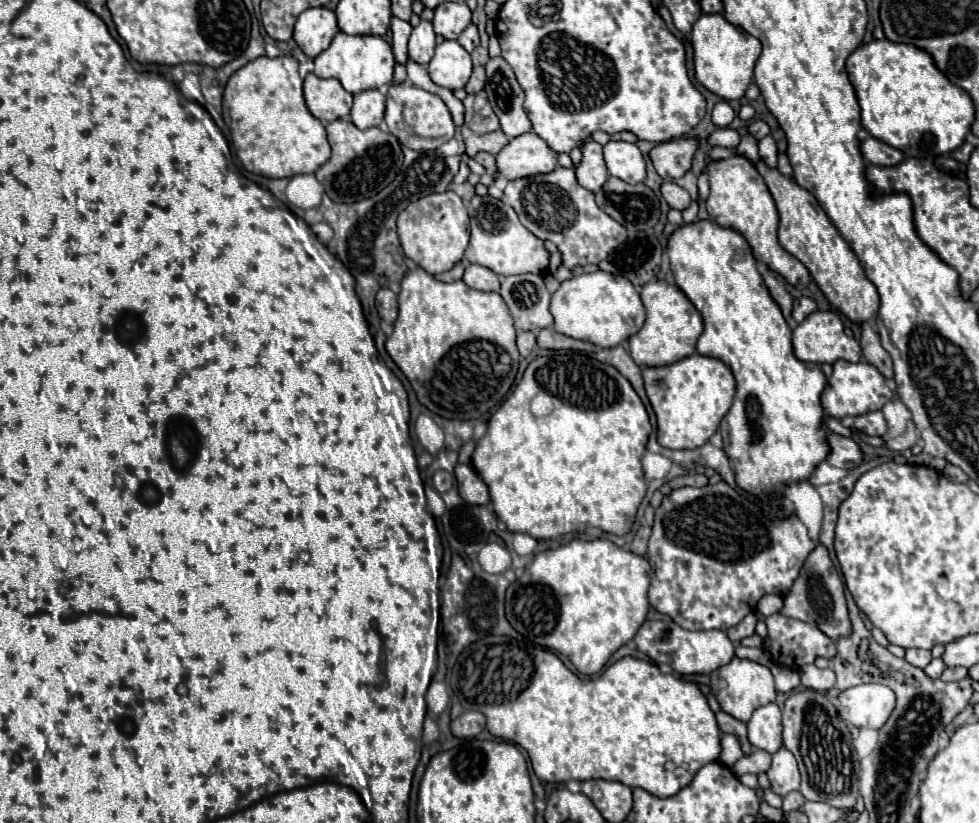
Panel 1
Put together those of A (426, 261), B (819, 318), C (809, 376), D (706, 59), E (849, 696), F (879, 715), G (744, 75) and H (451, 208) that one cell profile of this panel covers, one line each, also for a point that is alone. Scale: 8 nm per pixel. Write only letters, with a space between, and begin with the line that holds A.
A H
B
C
D G
E F

